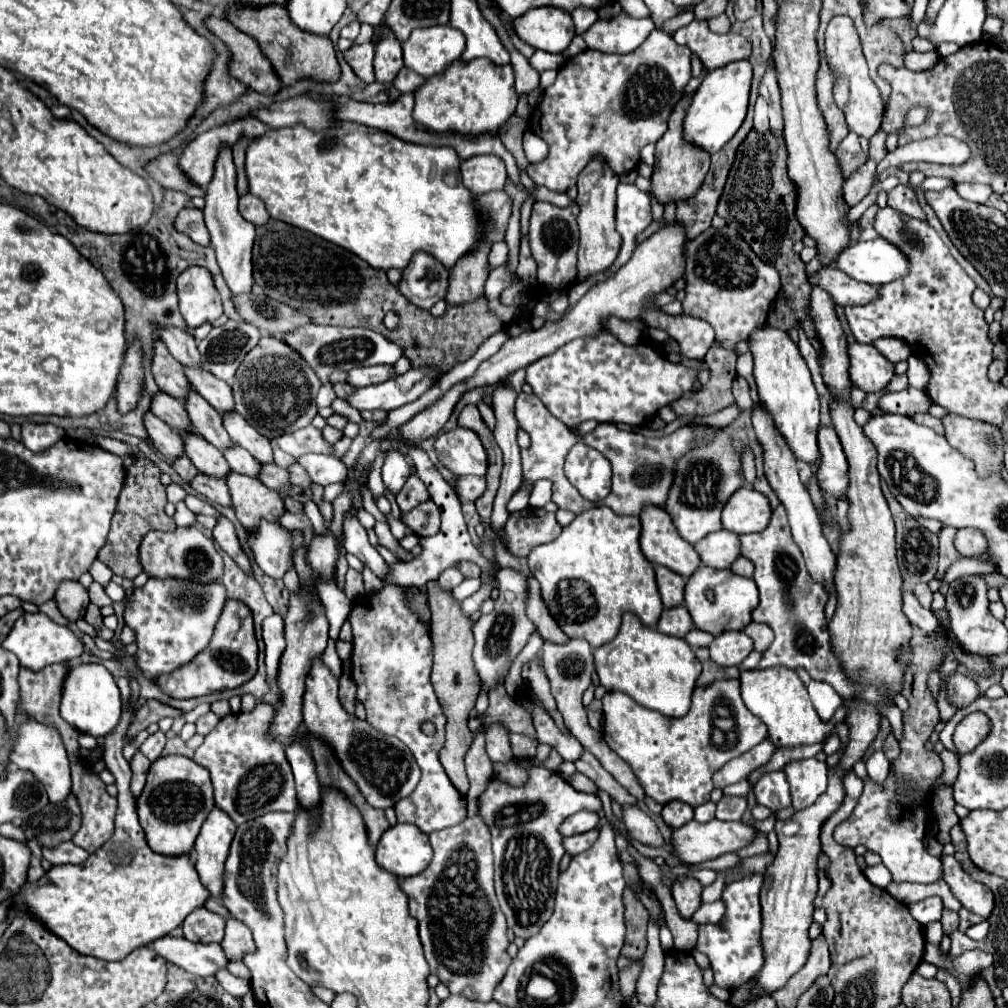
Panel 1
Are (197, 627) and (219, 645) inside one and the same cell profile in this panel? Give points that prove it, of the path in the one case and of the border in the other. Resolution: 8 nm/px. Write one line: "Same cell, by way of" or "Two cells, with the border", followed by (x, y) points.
Two cells, with the border (155, 681), (162, 674), (171, 674), (174, 670), (189, 664), (202, 650), (206, 649), (227, 598)

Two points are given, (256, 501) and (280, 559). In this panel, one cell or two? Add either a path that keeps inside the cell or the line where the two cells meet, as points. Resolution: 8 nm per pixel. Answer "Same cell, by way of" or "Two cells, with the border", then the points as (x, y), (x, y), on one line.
Two cells, with the border (249, 533), (258, 533), (262, 520), (267, 520), (271, 523), (279, 523)

